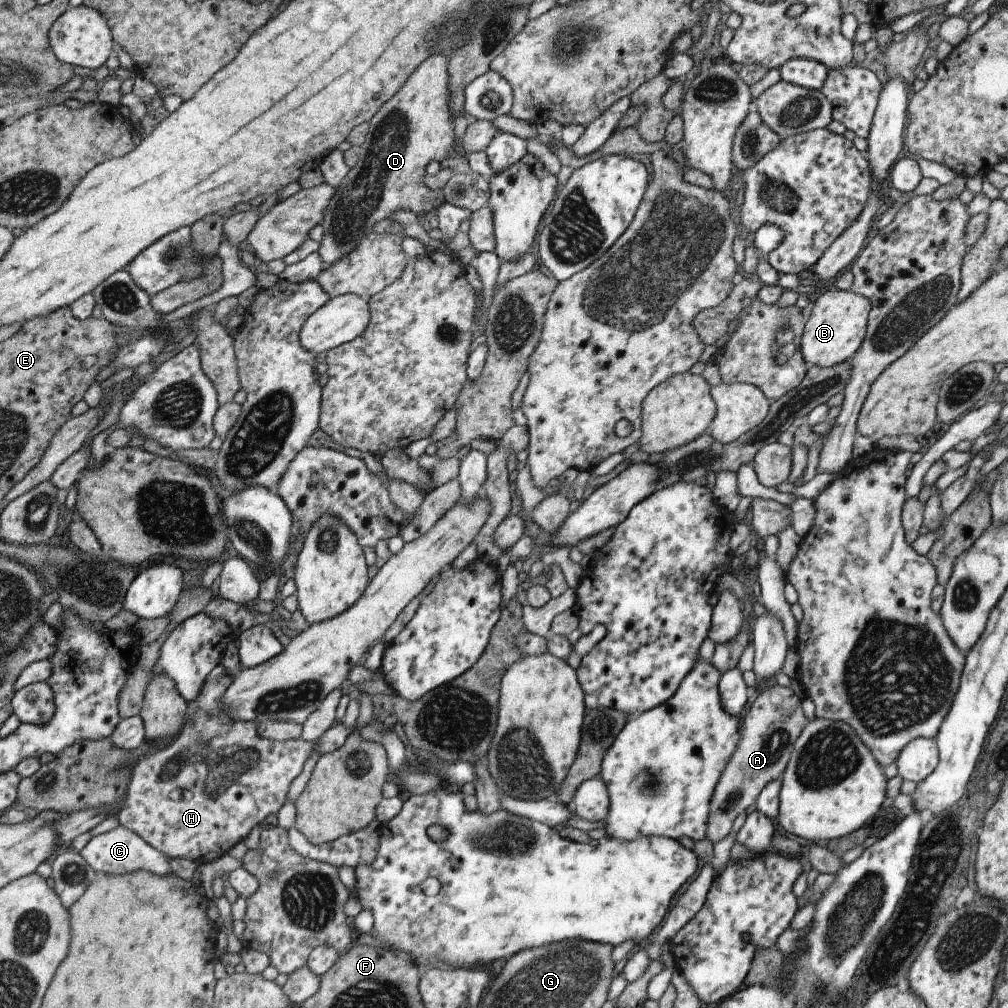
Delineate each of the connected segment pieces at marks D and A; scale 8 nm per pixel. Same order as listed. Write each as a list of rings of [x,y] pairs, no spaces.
[[[433,54],[433,56],[428,56],[409,76],[407,76],[407,80],[405,80],[405,84],[397,90],[397,92],[389,98],[389,100],[383,102],[381,106],[379,106],[379,110],[373,114],[373,116],[368,120],[368,131],[365,136],[364,142],[360,145],[360,147],[356,148],[357,152],[357,161],[355,165],[349,170],[347,170],[347,174],[343,176],[341,182],[335,186],[335,194],[331,196],[331,200],[327,202],[327,206],[325,206],[325,214],[323,214],[323,218],[321,218],[321,222],[319,225],[323,229],[323,237],[319,240],[320,245],[318,246],[317,252],[321,257],[323,267],[327,265],[332,265],[338,258],[341,258],[341,255],[348,253],[350,250],[353,250],[353,247],[361,240],[361,238],[365,238],[365,234],[371,234],[371,226],[375,224],[375,222],[387,218],[391,212],[396,210],[403,211],[411,211],[414,213],[417,212],[426,212],[432,206],[439,202],[438,198],[442,197],[442,193],[440,191],[432,191],[425,187],[422,182],[423,176],[425,176],[425,166],[433,160],[439,161],[447,158],[451,152],[455,152],[457,156],[466,157],[465,150],[461,148],[461,140],[455,136],[455,132],[453,132],[453,116],[451,116],[451,112],[449,112],[449,90],[447,90],[447,84],[449,84],[449,74],[447,74],[447,62],[448,58],[445,58],[445,54]]]
[[[771,681],[768,683],[768,687],[757,694],[749,710],[747,710],[747,714],[743,717],[741,727],[738,729],[740,737],[737,748],[728,760],[728,764],[725,765],[712,792],[707,813],[707,824],[705,824],[705,839],[711,843],[721,840],[729,832],[733,819],[753,804],[753,801],[761,792],[762,786],[765,786],[770,780],[780,778],[789,760],[793,741],[800,735],[806,722],[807,719],[801,711],[800,699],[789,687],[781,687]]]

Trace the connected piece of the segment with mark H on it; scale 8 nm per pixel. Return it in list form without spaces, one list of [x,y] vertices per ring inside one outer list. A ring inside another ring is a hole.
[[[217,663],[215,668],[211,669],[211,672],[209,672],[203,681],[197,698],[194,701],[186,702],[185,720],[183,720],[183,726],[180,733],[166,746],[165,749],[153,753],[145,753],[136,761],[135,766],[132,768],[130,779],[126,784],[126,799],[124,800],[123,809],[119,809],[116,816],[119,825],[134,832],[137,836],[140,836],[147,844],[149,844],[149,846],[152,846],[157,850],[157,852],[167,855],[168,857],[178,856],[188,858],[198,866],[210,863],[221,855],[228,854],[229,850],[231,850],[235,844],[238,844],[241,840],[244,840],[247,837],[253,826],[260,824],[266,816],[269,816],[269,814],[276,814],[278,812],[286,800],[285,796],[291,781],[300,774],[303,764],[305,764],[305,760],[311,756],[313,750],[319,752],[319,757],[323,756],[323,754],[329,754],[329,752],[333,752],[333,750],[337,750],[337,748],[341,747],[345,743],[347,736],[352,732],[352,730],[349,730],[349,728],[345,728],[345,726],[340,724],[331,726],[328,730],[325,730],[323,734],[319,734],[317,738],[313,738],[313,740],[295,738],[294,740],[288,739],[275,741],[261,738],[261,736],[257,734],[257,723],[233,720],[233,718],[229,718],[229,716],[226,717],[220,712],[221,695],[232,681],[233,676],[227,674],[226,670],[219,663]]]

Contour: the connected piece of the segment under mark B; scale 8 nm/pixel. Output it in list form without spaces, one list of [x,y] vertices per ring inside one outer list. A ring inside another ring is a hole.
[[[831,287],[813,300],[804,320],[800,352],[807,366],[831,367],[850,360],[861,346],[871,306],[867,298]]]

